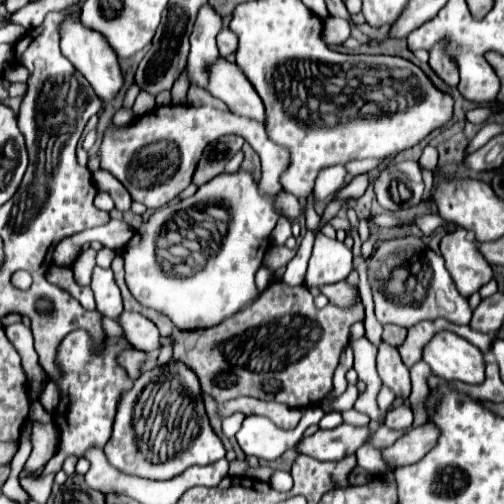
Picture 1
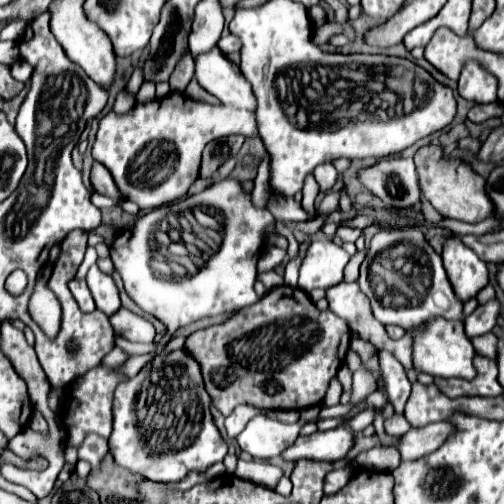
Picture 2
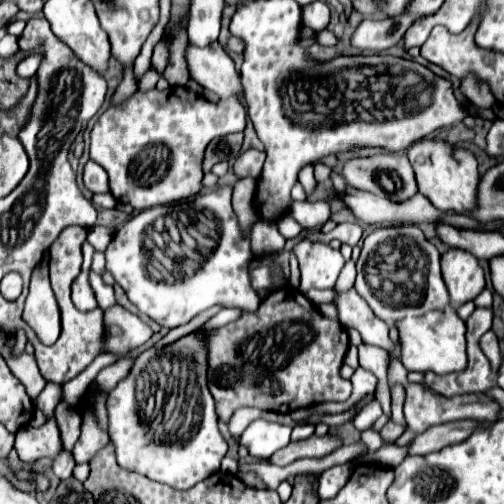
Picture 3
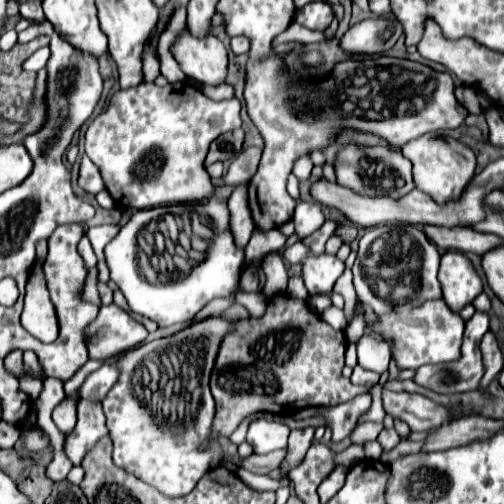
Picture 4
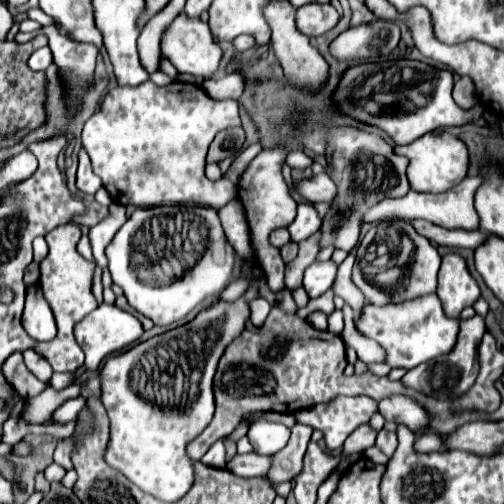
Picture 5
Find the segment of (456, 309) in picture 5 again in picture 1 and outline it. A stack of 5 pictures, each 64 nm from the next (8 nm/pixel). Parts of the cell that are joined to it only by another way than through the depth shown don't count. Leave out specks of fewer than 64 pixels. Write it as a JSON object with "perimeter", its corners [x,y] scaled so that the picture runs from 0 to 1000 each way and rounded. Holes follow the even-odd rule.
{"perimeter":[[[905,452],[901,460],[885,464],[873,480],[873,496],[917,587],[933,587],[972,560],[976,532],[948,500],[929,460],[921,460],[921,452]]]}

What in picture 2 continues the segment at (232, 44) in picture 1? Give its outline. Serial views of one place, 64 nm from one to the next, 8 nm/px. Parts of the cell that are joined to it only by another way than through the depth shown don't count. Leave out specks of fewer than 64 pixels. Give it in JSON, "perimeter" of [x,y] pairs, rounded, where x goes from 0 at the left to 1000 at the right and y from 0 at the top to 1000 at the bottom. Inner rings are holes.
{"perimeter":[[[452,67],[452,71],[437,75],[433,95],[437,95],[444,107],[456,107],[456,103],[476,103],[480,87],[476,87],[476,79],[472,79],[464,67]]]}

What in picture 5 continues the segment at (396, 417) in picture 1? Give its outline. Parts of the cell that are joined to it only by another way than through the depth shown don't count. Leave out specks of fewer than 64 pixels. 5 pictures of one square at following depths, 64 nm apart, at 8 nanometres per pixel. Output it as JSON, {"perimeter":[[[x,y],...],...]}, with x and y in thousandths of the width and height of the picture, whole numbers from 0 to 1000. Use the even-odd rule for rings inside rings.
{"perimeter":[[[754,853],[750,857],[750,869],[746,869],[746,885],[774,909],[790,885],[790,873],[786,873],[786,861],[782,857],[770,857],[770,853]]]}

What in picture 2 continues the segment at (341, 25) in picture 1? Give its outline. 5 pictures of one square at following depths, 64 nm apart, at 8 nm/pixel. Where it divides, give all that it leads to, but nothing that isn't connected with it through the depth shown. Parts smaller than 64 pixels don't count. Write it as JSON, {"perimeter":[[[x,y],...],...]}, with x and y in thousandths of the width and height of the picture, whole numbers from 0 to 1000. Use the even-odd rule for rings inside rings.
{"perimeter":[[[647,44],[643,52],[635,52],[631,60],[619,63],[619,79],[623,79],[623,87],[639,91],[639,87],[651,83],[651,75],[655,75],[659,67],[675,67],[675,63],[679,63],[679,56],[675,56],[671,48],[663,48],[663,44]]]}

